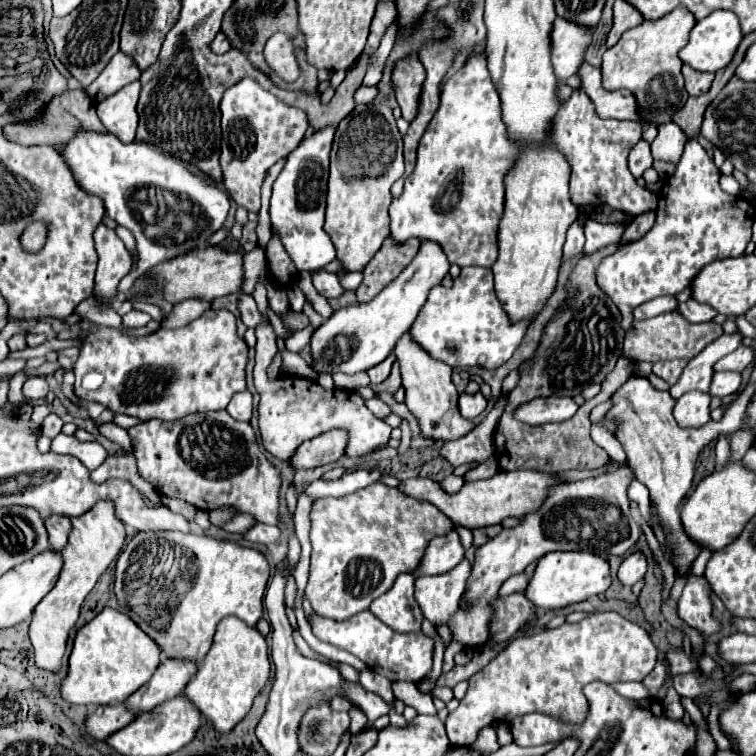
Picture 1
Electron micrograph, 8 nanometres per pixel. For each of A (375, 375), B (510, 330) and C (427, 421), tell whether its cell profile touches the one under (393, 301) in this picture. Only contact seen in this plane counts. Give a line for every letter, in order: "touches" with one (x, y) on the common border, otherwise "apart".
A: touches (379, 363)
B: touches (423, 304)
C: touches (398, 339)

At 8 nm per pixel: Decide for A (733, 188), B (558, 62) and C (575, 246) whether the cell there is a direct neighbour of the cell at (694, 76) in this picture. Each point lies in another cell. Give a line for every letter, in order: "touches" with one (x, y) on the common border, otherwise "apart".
A: apart
B: apart
C: apart

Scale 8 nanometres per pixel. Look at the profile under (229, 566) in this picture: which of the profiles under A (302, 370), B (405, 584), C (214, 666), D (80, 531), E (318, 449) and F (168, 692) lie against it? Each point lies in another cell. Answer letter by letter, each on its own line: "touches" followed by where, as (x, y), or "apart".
A: apart
B: apart
C: touches (216, 629)
D: touches (118, 555)
E: apart
F: touches (179, 659)

